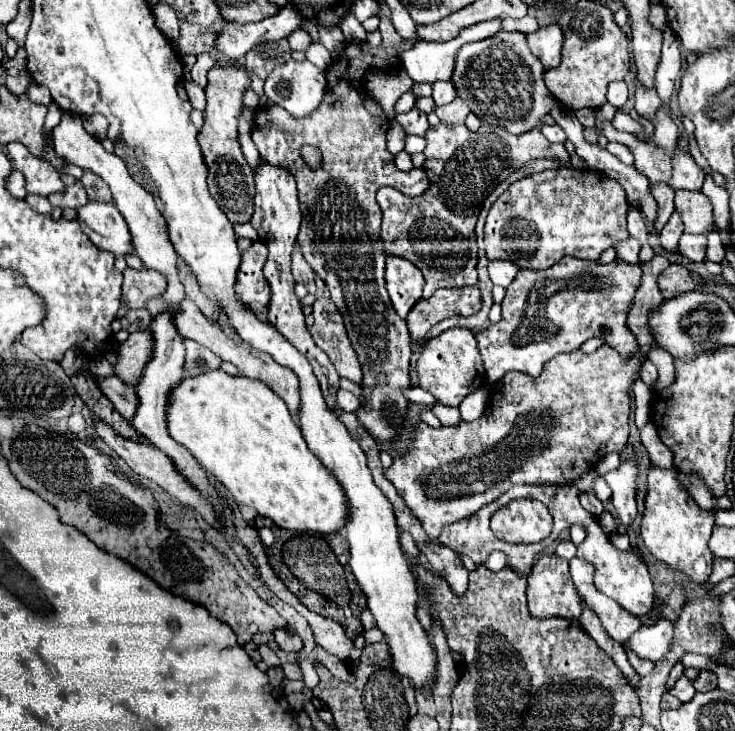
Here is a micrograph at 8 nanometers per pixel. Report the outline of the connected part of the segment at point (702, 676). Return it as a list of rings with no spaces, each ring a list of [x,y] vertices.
[[[700,670],[698,678],[694,680],[694,688],[698,692],[710,692],[716,688],[716,674],[710,670]]]

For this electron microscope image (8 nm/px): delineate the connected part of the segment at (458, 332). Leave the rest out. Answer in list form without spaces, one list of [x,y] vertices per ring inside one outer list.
[[[448,328],[436,338],[428,340],[428,344],[424,344],[422,348],[422,356],[418,360],[416,370],[420,376],[420,386],[434,394],[436,400],[446,406],[460,406],[460,402],[474,390],[482,388],[486,380],[478,342],[468,328]]]

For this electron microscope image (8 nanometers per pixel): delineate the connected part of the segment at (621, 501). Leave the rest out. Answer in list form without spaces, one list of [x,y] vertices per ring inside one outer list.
[[[630,456],[616,470],[602,474],[606,484],[612,490],[612,504],[618,512],[618,532],[624,534],[626,526],[636,516],[636,478],[638,478],[638,458]]]

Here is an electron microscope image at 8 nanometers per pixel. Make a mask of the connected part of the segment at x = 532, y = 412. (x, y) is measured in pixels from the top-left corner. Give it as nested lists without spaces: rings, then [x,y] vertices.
[[[656,254],[650,262],[640,264],[644,276],[642,276],[640,288],[638,288],[634,300],[632,300],[632,306],[630,306],[628,318],[626,318],[628,328],[630,328],[630,332],[636,336],[636,344],[638,344],[638,352],[636,352],[634,356],[622,358],[612,346],[600,346],[600,348],[598,348],[596,352],[592,352],[592,354],[584,354],[582,350],[576,350],[576,352],[570,352],[570,354],[560,354],[560,356],[548,360],[548,362],[544,364],[544,368],[542,368],[542,374],[536,376],[536,378],[534,378],[534,376],[528,376],[528,374],[524,374],[524,372],[508,372],[508,374],[498,382],[498,386],[492,386],[488,408],[486,408],[486,412],[484,412],[478,420],[474,420],[474,422],[462,422],[462,424],[458,424],[458,426],[442,426],[442,428],[432,428],[432,426],[420,422],[420,424],[416,426],[412,450],[410,450],[404,458],[396,458],[394,464],[384,472],[384,476],[396,486],[398,494],[404,498],[404,502],[406,502],[406,506],[412,510],[412,514],[416,514],[418,518],[432,518],[432,516],[428,516],[428,514],[440,514],[440,512],[442,512],[442,514],[446,514],[446,520],[450,520],[450,524],[452,524],[452,522],[458,522],[458,520],[462,520],[462,518],[472,516],[472,512],[476,512],[476,510],[482,508],[484,504],[488,504],[488,502],[492,502],[492,500],[498,500],[498,498],[500,498],[504,492],[508,492],[512,486],[518,486],[518,484],[572,484],[580,474],[592,470],[592,466],[594,466],[602,456],[606,456],[608,452],[622,452],[622,448],[624,448],[624,444],[626,444],[626,440],[628,440],[630,390],[632,390],[634,382],[640,378],[640,368],[642,368],[644,360],[648,358],[648,350],[650,350],[650,346],[652,346],[652,336],[648,336],[648,312],[650,312],[652,308],[656,308],[656,304],[660,304],[660,300],[664,300],[664,296],[662,296],[662,292],[660,292],[660,288],[658,288],[658,276],[660,276],[660,272],[664,272],[668,266],[670,266],[668,258],[664,258],[664,256],[660,256],[660,254]]]

